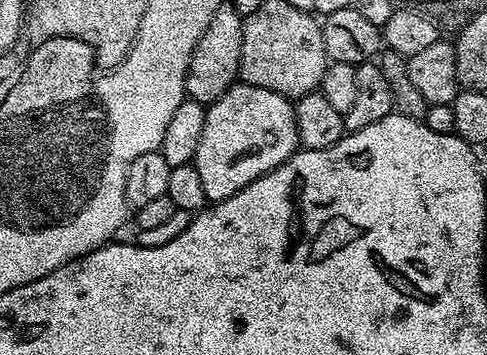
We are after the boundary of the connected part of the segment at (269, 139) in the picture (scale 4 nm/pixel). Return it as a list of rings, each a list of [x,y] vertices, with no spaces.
[[[232,85],[217,102],[211,103],[206,109],[206,124],[202,127],[202,141],[198,143],[194,163],[198,168],[198,176],[202,176],[202,188],[206,188],[209,203],[234,196],[254,180],[278,168],[296,153],[299,141],[296,111],[289,99],[283,98],[278,92],[270,92],[270,88]]]

